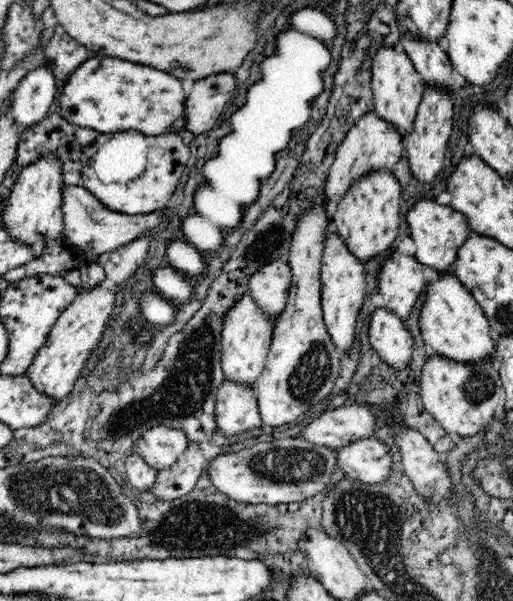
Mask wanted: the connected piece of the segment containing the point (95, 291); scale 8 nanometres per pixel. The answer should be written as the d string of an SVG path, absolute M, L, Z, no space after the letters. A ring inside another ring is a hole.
M96 284L88 290L80 289L72 304L68 304L66 310L58 316L46 344L36 353L27 370L29 380L38 391L59 401L66 398L75 388L80 374L90 360L90 354L96 350L98 344L102 344L102 334L114 310L115 294L113 289L101 284Z

